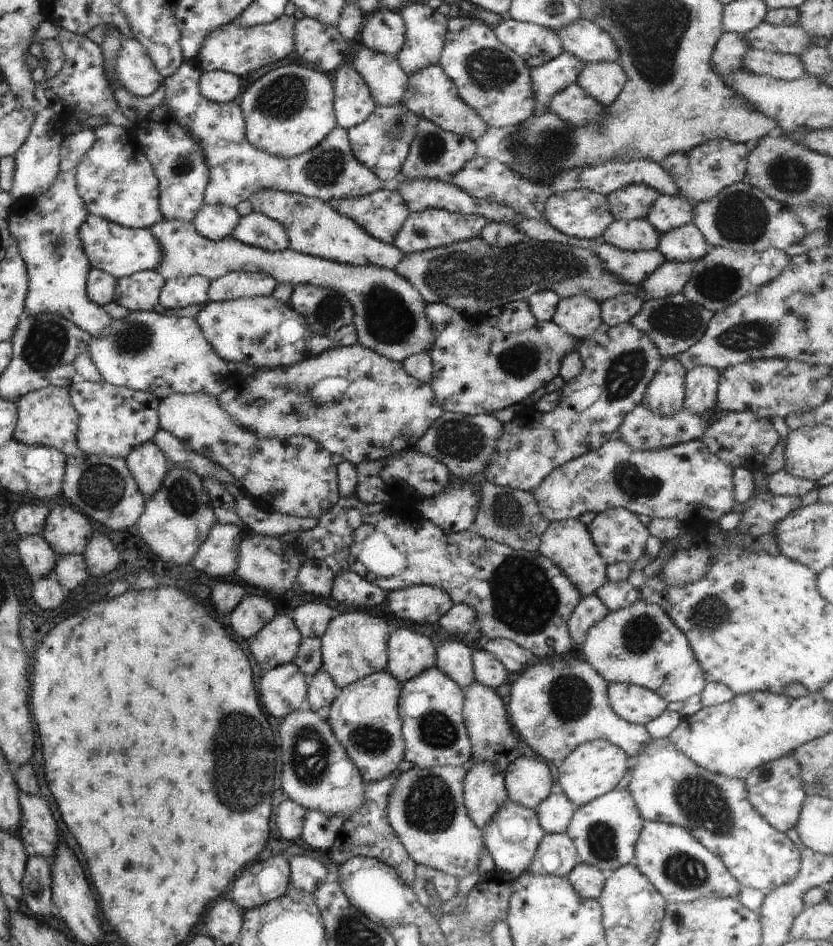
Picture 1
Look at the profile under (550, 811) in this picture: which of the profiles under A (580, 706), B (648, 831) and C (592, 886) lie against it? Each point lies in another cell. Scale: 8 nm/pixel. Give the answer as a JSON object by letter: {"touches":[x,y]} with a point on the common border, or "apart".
{"A":"apart","B":"apart","C":"apart"}

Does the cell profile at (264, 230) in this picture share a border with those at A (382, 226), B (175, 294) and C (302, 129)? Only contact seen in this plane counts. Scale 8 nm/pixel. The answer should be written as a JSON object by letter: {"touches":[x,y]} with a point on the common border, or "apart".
{"A":"apart","B":"apart","C":"apart"}

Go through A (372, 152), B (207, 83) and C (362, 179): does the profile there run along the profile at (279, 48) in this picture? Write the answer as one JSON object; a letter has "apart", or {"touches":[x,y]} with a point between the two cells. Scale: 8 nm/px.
{"A":"apart","B":{"touches":[220,70]},"C":{"touches":[194,66]}}

